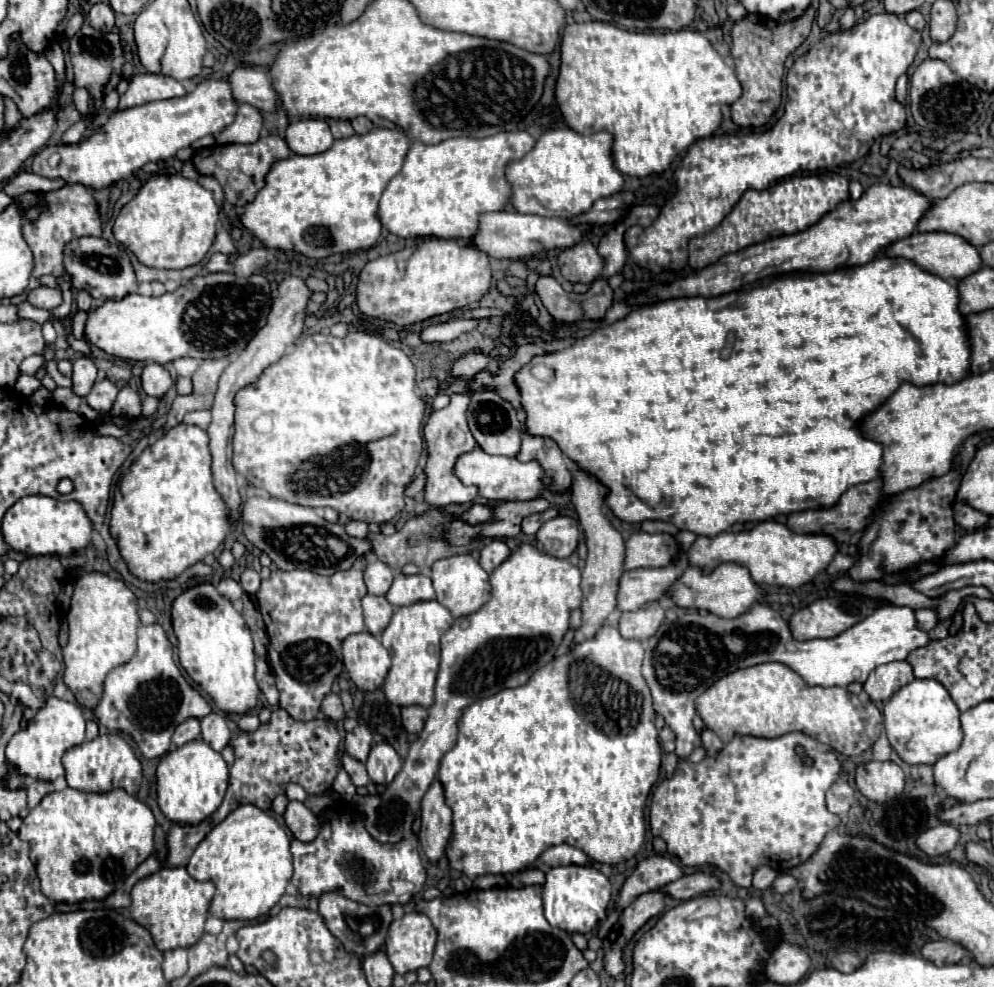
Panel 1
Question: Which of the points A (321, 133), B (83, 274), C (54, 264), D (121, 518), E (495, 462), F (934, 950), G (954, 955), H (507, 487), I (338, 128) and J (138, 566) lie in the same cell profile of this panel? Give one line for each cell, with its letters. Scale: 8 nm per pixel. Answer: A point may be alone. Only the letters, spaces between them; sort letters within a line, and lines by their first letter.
A
B
C
D J
E H
F G
I

